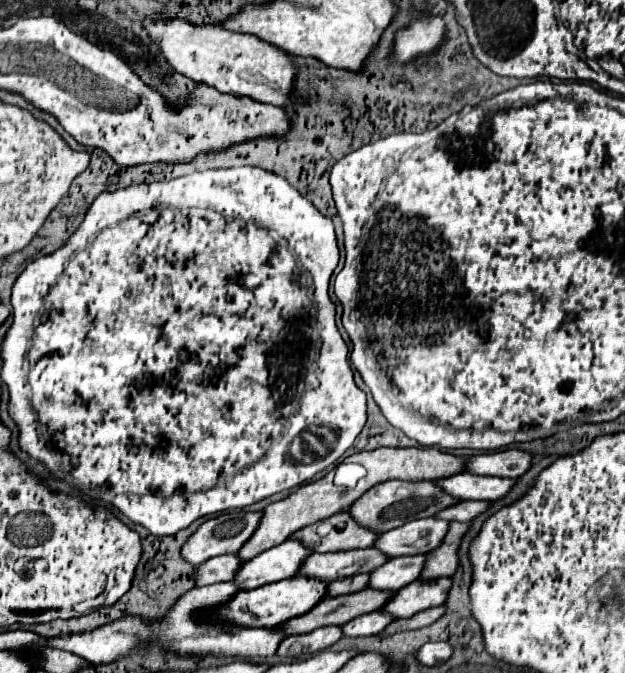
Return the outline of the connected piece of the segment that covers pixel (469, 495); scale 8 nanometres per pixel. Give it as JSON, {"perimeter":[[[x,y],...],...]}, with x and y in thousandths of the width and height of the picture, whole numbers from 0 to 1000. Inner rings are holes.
{"perimeter":[[[755,701],[726,704],[710,713],[698,713],[704,725],[710,725],[726,740],[739,743],[800,743],[806,740],[826,719],[819,710],[790,710],[790,707],[765,707]]]}

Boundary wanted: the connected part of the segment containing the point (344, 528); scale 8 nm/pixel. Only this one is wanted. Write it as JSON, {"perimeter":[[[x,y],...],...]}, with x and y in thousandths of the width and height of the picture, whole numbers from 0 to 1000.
{"perimeter":[[[541,761],[528,767],[528,790],[512,796],[512,779],[499,779],[483,785],[480,790],[467,793],[470,799],[483,802],[502,820],[544,820],[544,817],[566,817],[566,814],[592,814],[602,805],[602,790],[589,790],[589,785],[576,785],[557,761]]]}

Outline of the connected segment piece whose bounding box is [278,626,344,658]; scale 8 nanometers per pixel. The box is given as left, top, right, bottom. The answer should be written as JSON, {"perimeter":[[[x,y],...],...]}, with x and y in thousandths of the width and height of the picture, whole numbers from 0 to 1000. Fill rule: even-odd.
{"perimeter":[[[522,930],[522,933],[509,933],[502,939],[493,942],[477,942],[477,945],[464,945],[461,951],[454,951],[445,963],[448,975],[486,975],[486,972],[502,972],[512,966],[528,963],[534,954],[541,954],[547,948],[547,933],[544,930]]]}

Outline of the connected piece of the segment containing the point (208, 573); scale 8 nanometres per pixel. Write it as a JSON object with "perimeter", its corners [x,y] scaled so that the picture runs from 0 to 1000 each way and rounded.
{"perimeter":[[[362,823],[362,826],[349,826],[342,832],[326,835],[323,841],[317,841],[317,868],[342,868],[342,865],[365,865],[374,862],[378,850],[384,847],[390,835],[378,826],[378,823]]]}

